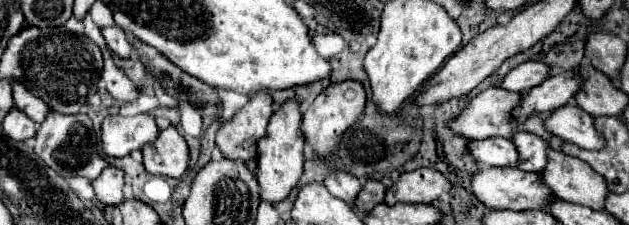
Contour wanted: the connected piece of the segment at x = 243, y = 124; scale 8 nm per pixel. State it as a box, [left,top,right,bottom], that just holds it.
[217,93,273,167]

